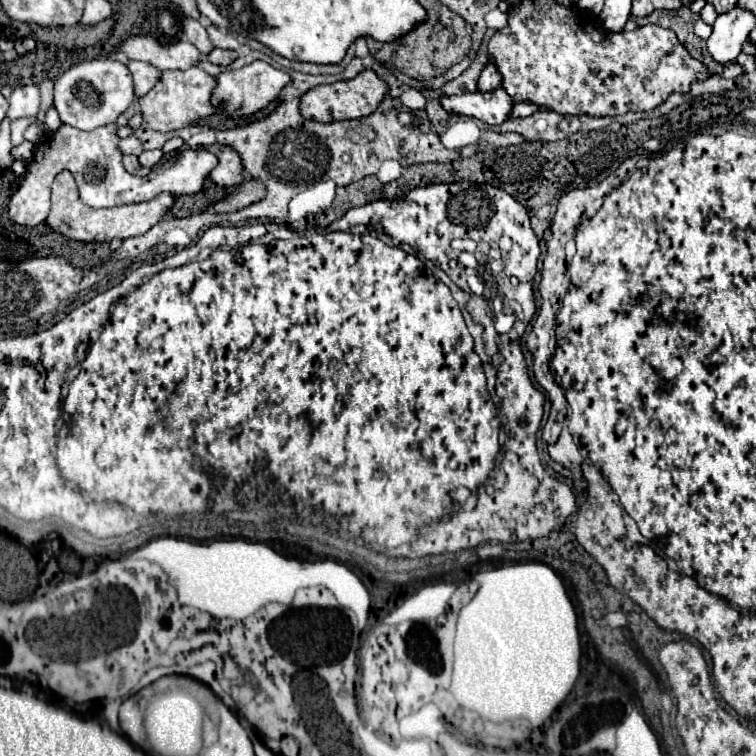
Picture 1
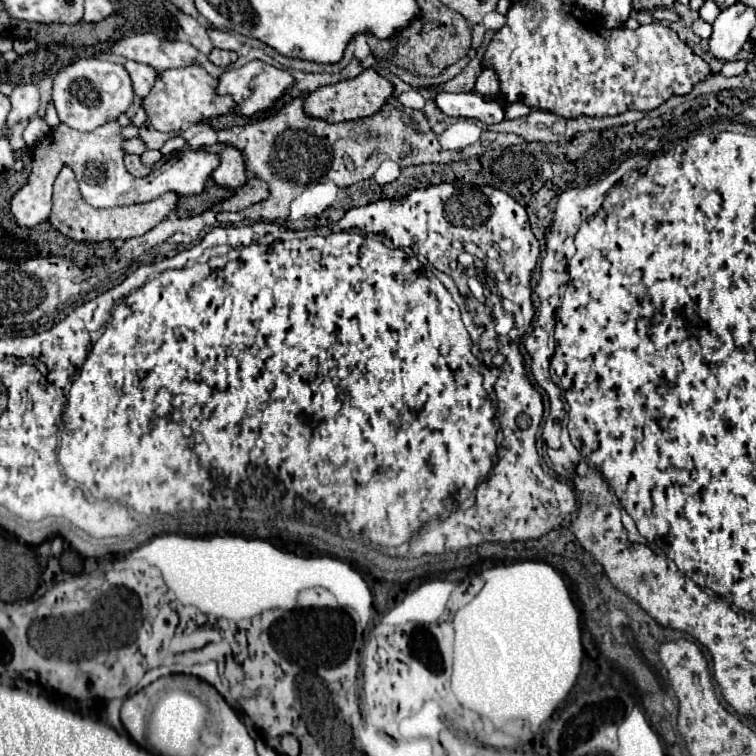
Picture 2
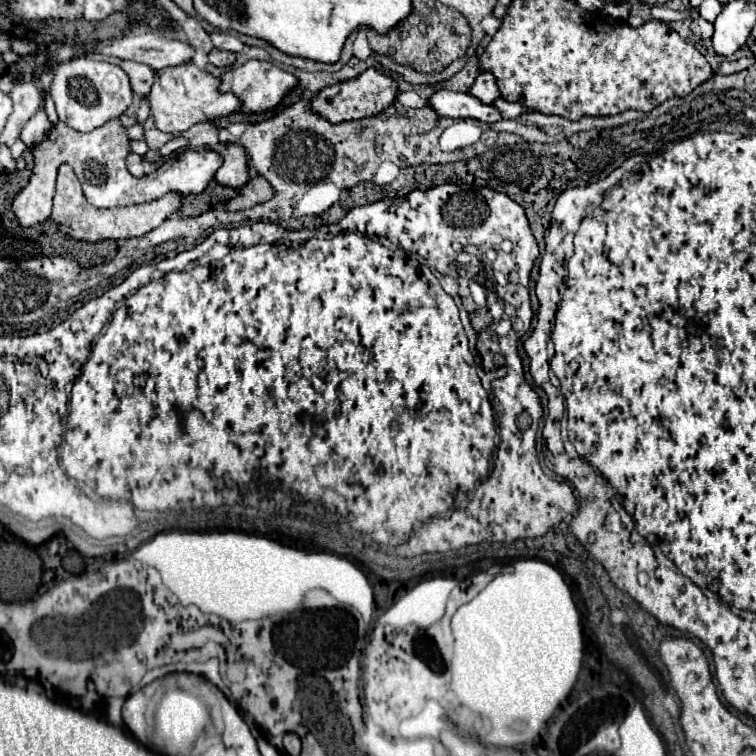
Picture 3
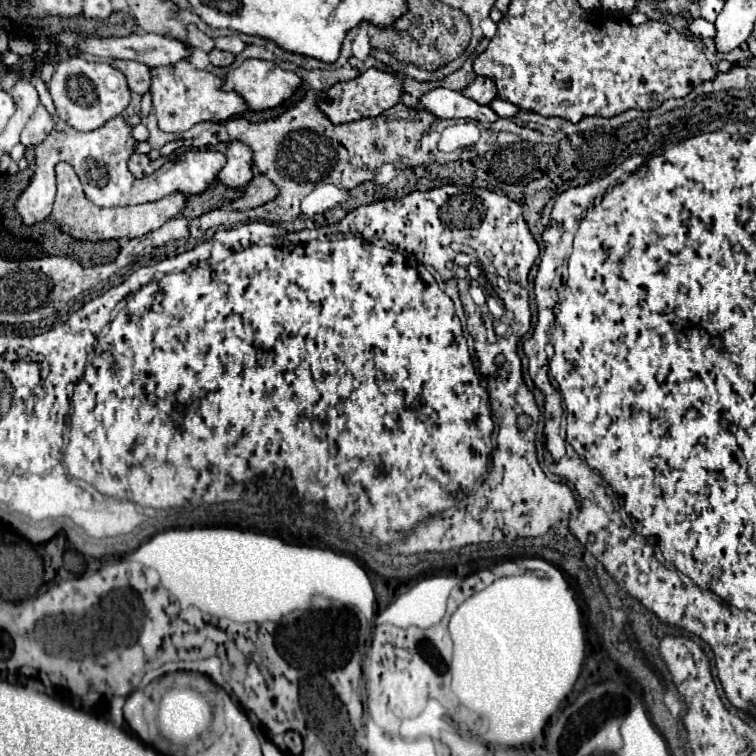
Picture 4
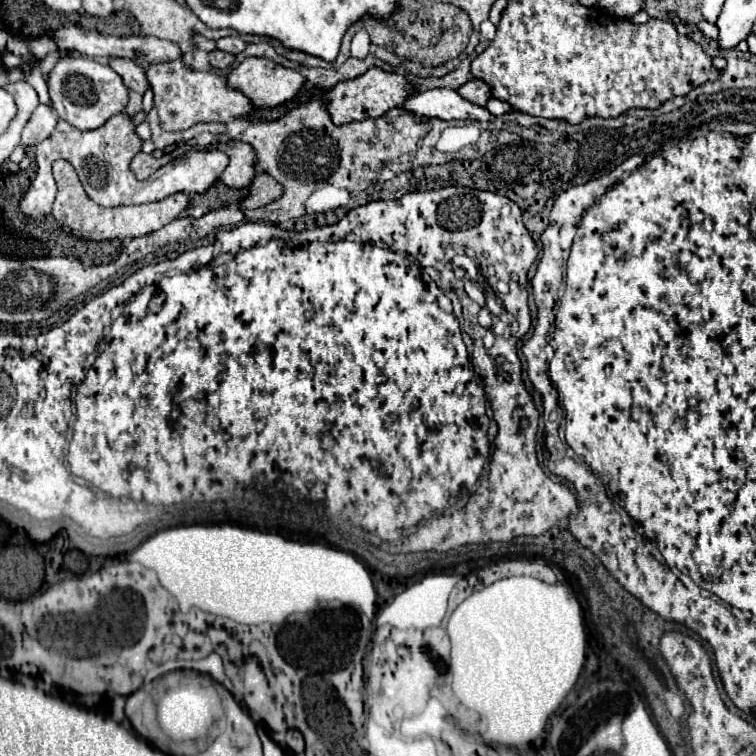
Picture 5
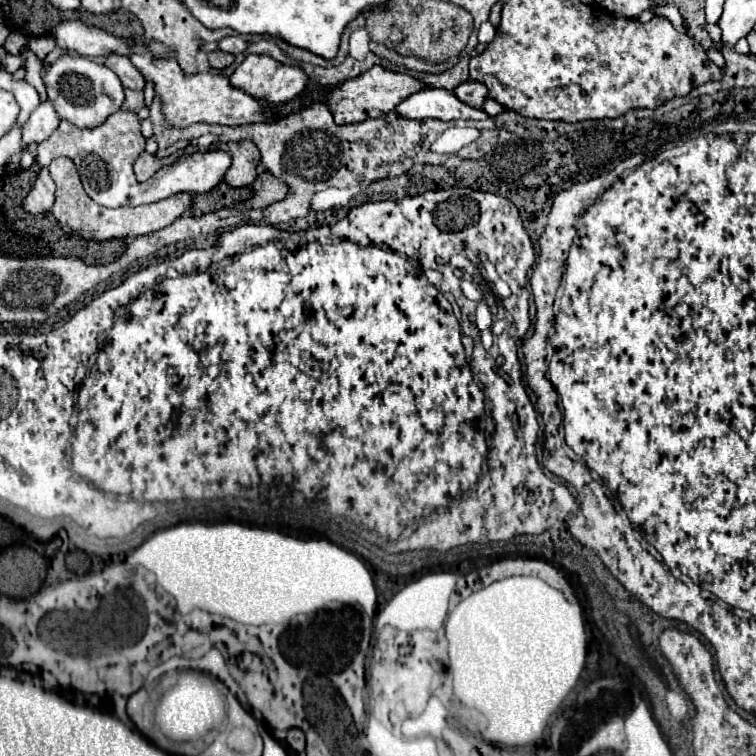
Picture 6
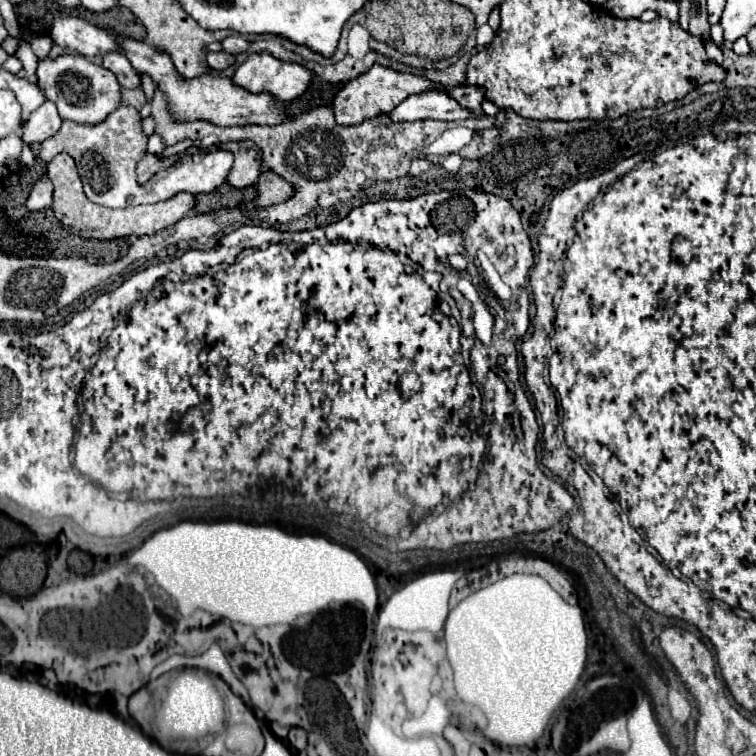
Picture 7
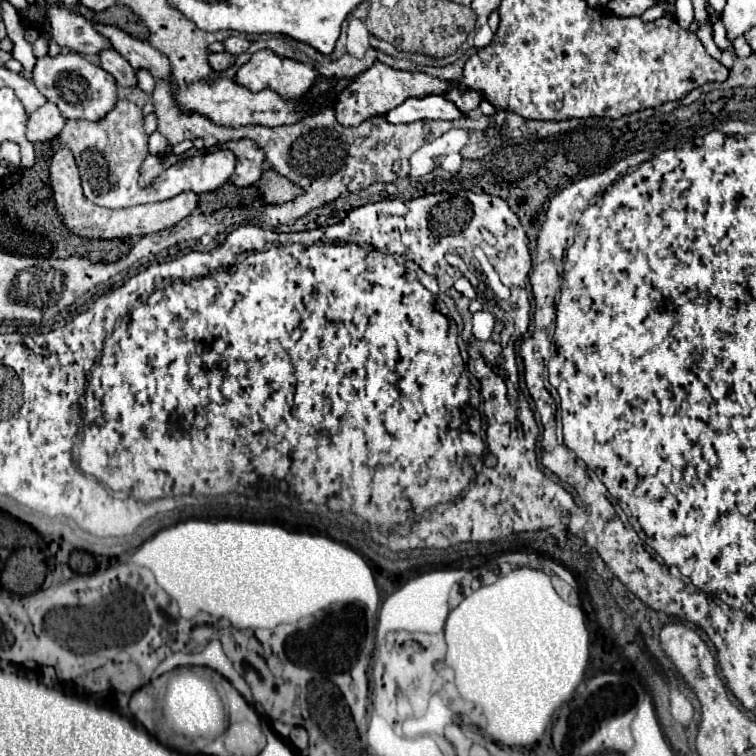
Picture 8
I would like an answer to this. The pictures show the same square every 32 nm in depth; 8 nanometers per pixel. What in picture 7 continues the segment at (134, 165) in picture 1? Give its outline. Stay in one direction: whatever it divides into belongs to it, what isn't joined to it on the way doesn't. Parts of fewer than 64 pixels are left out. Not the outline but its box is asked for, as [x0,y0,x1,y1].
[136,154,178,184]

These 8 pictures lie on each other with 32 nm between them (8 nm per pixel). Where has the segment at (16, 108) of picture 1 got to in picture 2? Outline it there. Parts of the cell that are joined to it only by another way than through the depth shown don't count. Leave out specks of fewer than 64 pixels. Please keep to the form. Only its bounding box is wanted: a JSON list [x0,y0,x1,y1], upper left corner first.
[7,84,40,140]

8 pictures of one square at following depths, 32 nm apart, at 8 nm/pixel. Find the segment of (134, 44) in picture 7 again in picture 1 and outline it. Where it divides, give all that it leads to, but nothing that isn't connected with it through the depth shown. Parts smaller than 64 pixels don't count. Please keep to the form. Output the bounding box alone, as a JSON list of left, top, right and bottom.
[140,66,216,132]

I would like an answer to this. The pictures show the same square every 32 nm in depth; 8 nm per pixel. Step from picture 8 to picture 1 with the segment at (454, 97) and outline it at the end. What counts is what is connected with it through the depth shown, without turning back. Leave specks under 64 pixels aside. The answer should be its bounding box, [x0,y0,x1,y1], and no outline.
[478,60,502,92]

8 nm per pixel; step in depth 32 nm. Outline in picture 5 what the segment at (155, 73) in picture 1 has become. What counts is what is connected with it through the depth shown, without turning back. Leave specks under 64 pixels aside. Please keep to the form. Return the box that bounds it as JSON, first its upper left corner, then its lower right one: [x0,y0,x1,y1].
[110,58,150,94]

